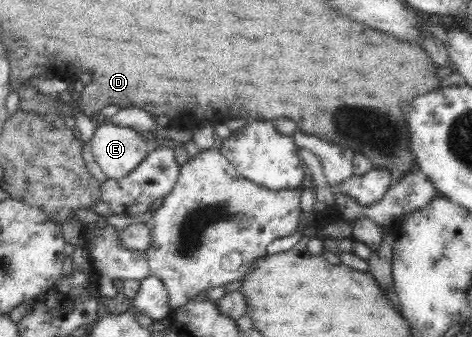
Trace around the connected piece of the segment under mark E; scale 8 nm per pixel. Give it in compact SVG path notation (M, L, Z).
M97 120L89 140L94 160L108 179L130 175L149 154L147 144L135 129Z

